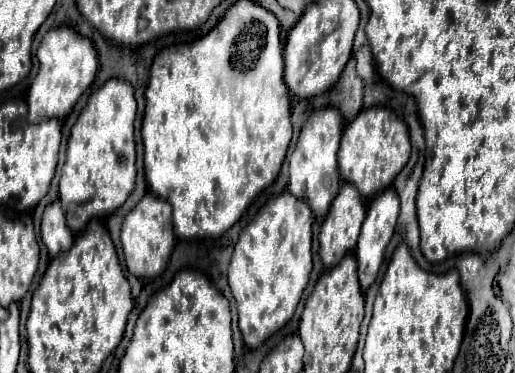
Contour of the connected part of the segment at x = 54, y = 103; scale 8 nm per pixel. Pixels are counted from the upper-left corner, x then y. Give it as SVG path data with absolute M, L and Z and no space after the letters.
M60 26L44 36L36 56L40 60L40 70L28 92L28 120L42 122L46 118L66 118L96 76L98 52L88 38L68 26Z

